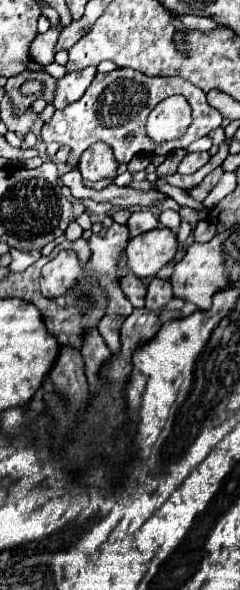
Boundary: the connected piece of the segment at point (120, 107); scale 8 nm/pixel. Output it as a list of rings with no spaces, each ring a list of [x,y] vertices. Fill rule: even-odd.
[[[116,68],[108,74],[98,72],[94,82],[88,86],[86,94],[80,100],[68,104],[64,110],[56,110],[54,116],[50,118],[50,122],[46,122],[42,126],[42,140],[66,144],[70,148],[70,156],[68,156],[70,168],[76,168],[82,152],[96,142],[106,142],[114,150],[116,160],[128,164],[136,154],[168,156],[170,152],[174,152],[178,148],[186,148],[194,140],[208,136],[208,132],[218,128],[220,124],[222,124],[222,116],[218,114],[218,110],[208,106],[206,92],[198,90],[188,80],[178,78],[178,76],[150,78],[150,76],[146,76],[142,72],[134,72],[130,68]],[[174,94],[180,94],[188,100],[188,104],[192,108],[192,124],[186,130],[186,134],[178,140],[170,140],[170,142],[162,142],[162,144],[152,142],[146,134],[146,118],[152,112],[152,108],[156,104],[160,104],[160,100],[174,96]]]

